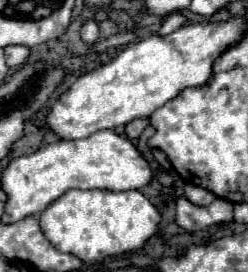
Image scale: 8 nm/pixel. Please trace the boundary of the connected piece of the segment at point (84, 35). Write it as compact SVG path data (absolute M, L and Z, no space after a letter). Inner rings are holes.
M93 20L85 22L81 28L81 40L87 44L93 44L97 40L97 36L99 36L99 26Z

